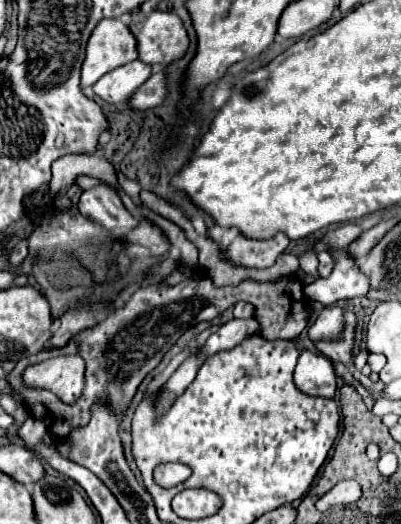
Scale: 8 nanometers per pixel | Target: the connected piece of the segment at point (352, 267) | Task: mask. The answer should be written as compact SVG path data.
M327 248L333 258L333 270L327 278L317 278L305 286L305 296L311 302L320 302L325 306L335 304L345 298L363 298L369 292L369 278L359 270L357 260L349 256L347 250Z

